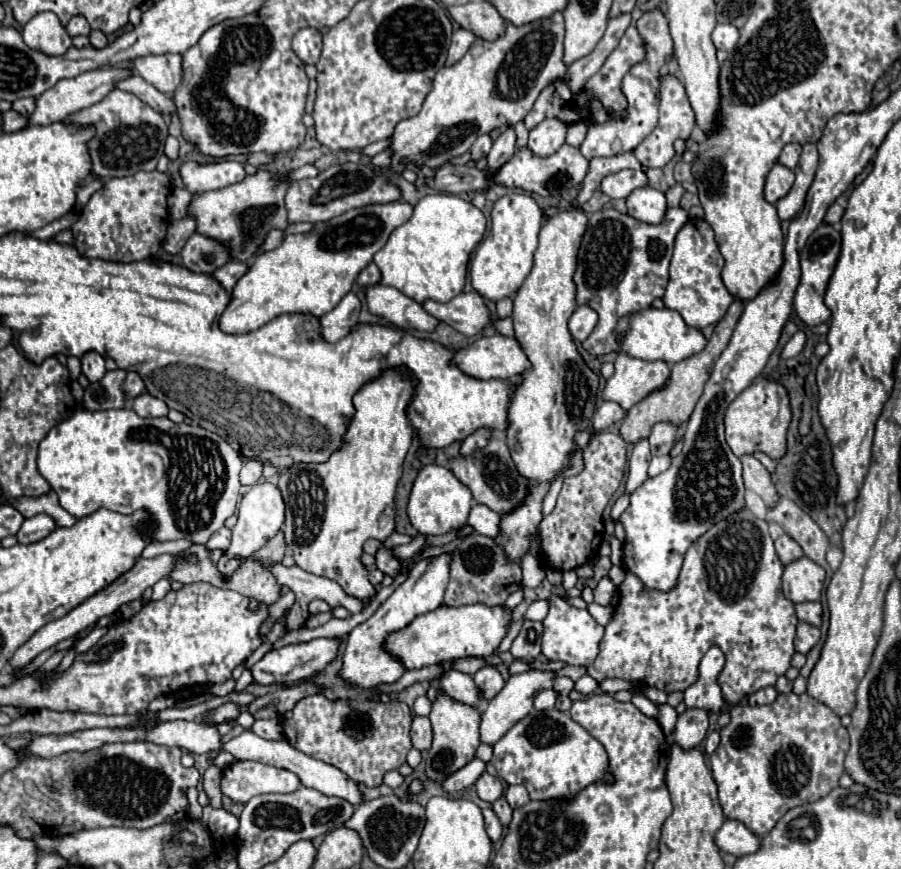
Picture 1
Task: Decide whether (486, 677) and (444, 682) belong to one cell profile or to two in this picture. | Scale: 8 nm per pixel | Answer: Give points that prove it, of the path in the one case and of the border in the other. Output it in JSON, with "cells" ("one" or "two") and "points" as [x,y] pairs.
{"cells":"two","points":[[473,676],[476,685],[480,688],[481,694],[484,696],[484,699],[487,700]]}

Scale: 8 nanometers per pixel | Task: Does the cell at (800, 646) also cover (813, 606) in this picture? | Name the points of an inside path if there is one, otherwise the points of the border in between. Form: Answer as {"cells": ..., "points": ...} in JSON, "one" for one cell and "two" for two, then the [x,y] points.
{"cells":"two","points":[[799,621],[805,621],[806,623],[810,623],[810,625],[813,625],[814,627],[820,628]]}

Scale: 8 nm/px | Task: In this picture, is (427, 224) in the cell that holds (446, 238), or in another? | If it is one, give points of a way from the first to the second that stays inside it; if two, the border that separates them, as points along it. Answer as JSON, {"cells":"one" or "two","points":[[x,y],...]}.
{"cells":"one","points":[[436,232]]}

